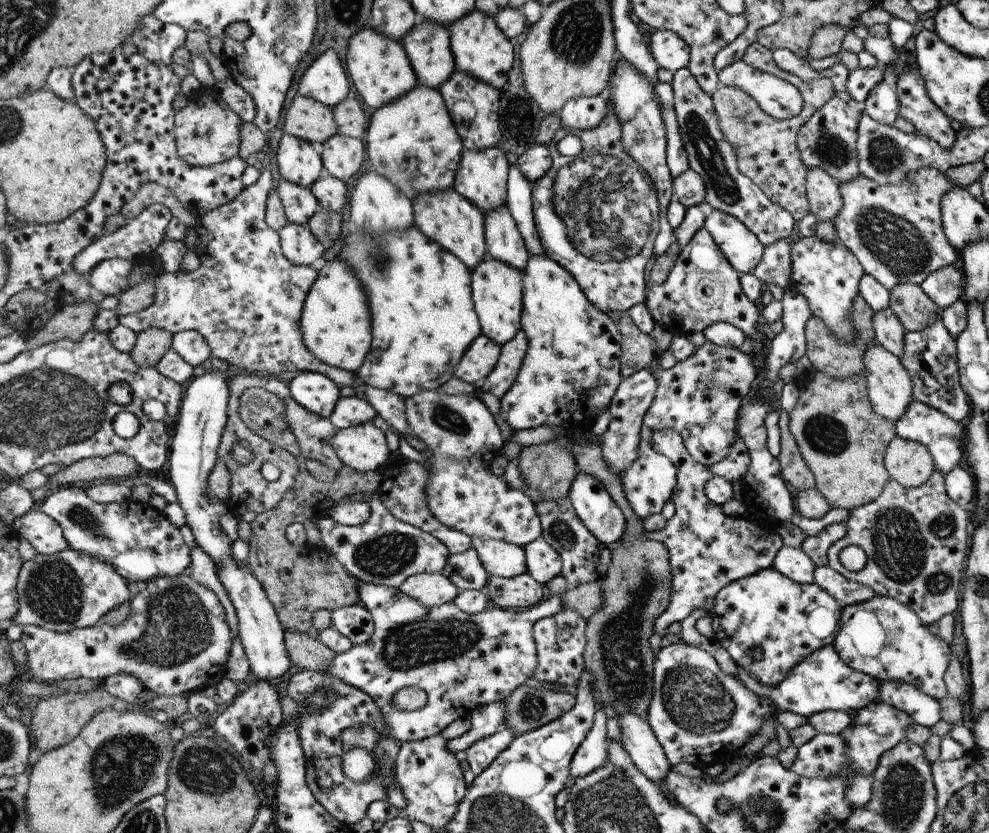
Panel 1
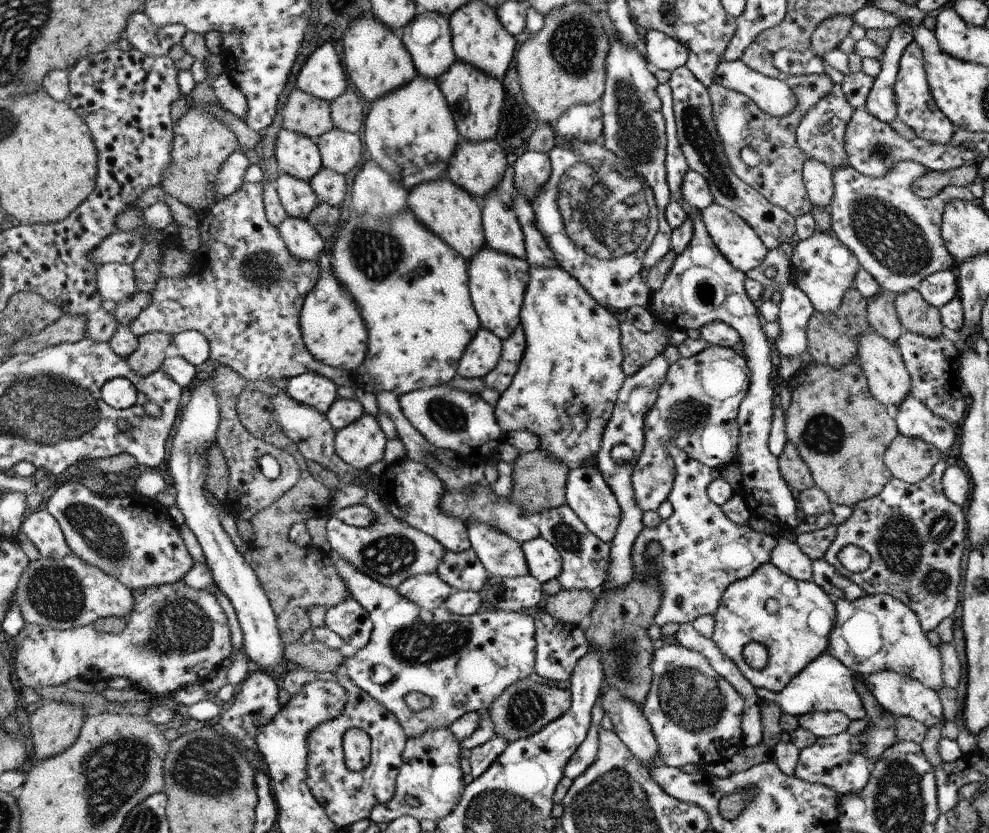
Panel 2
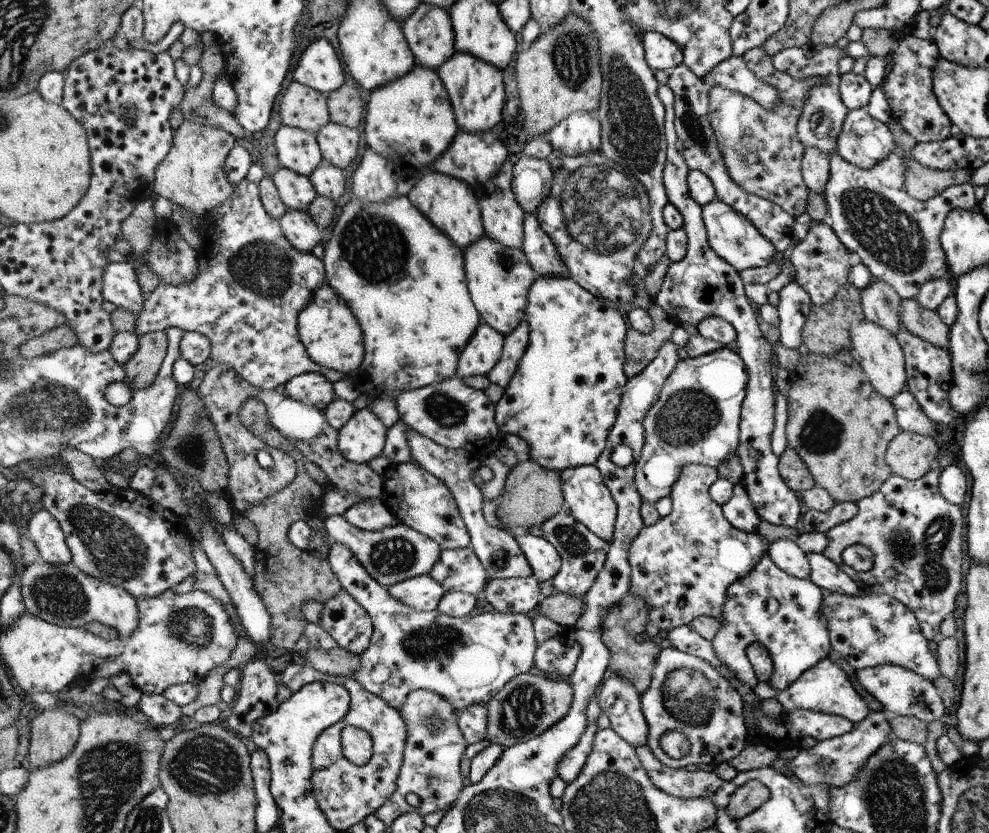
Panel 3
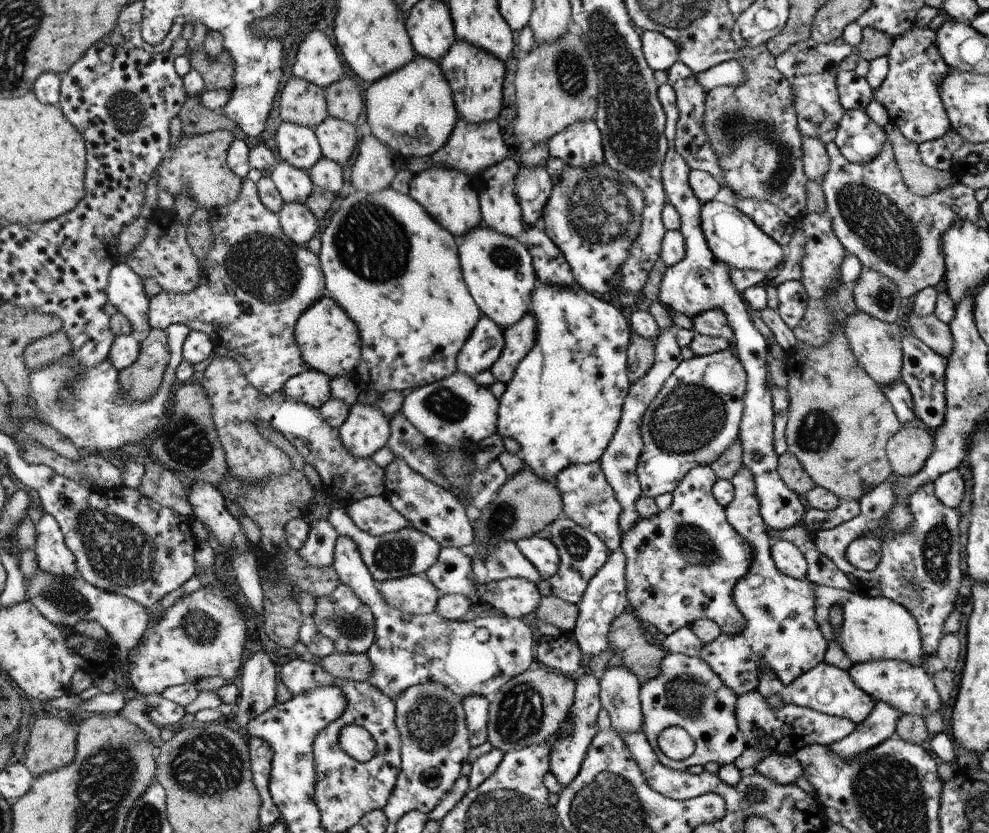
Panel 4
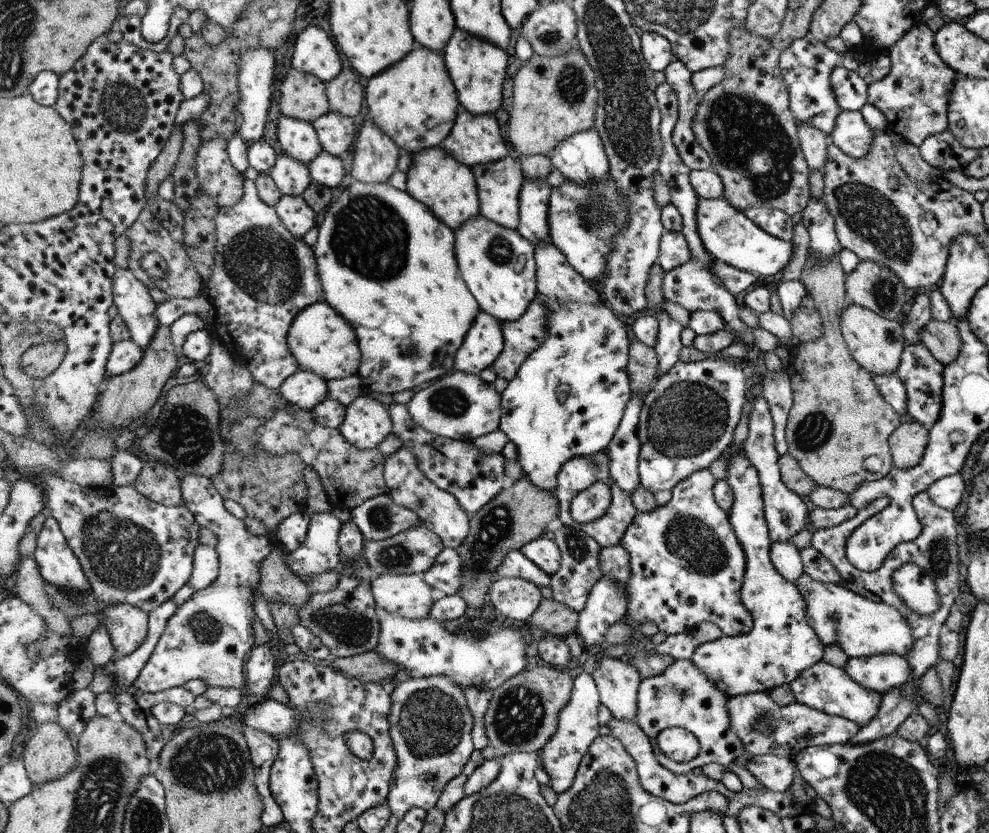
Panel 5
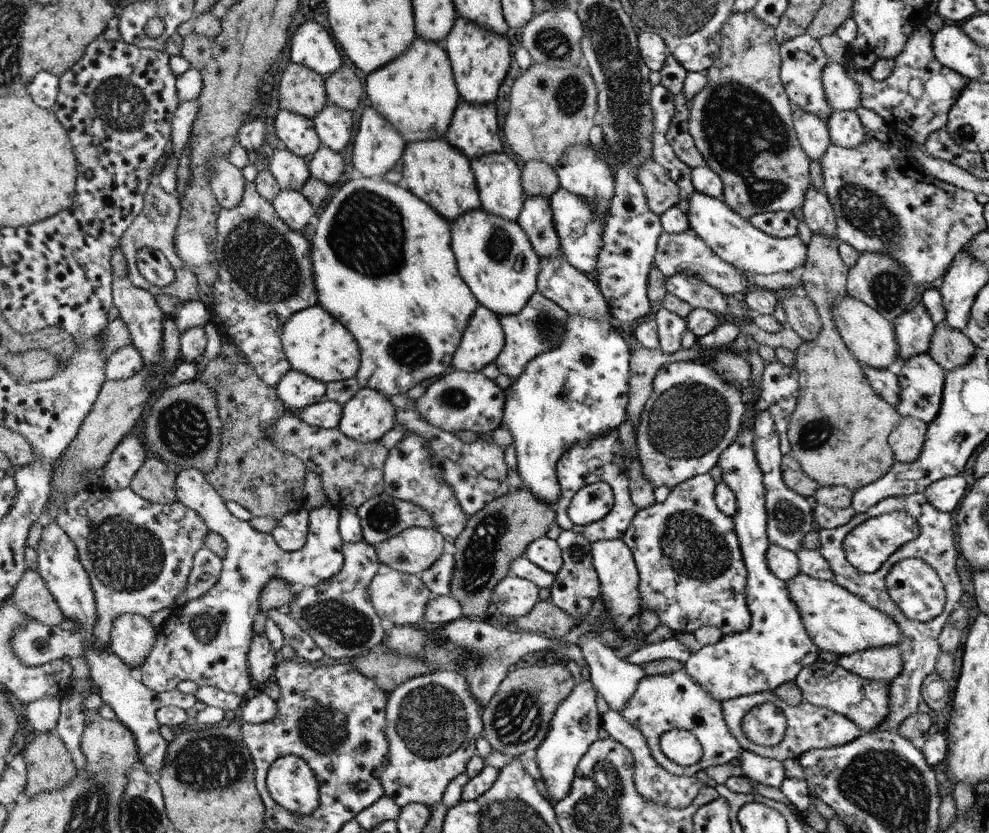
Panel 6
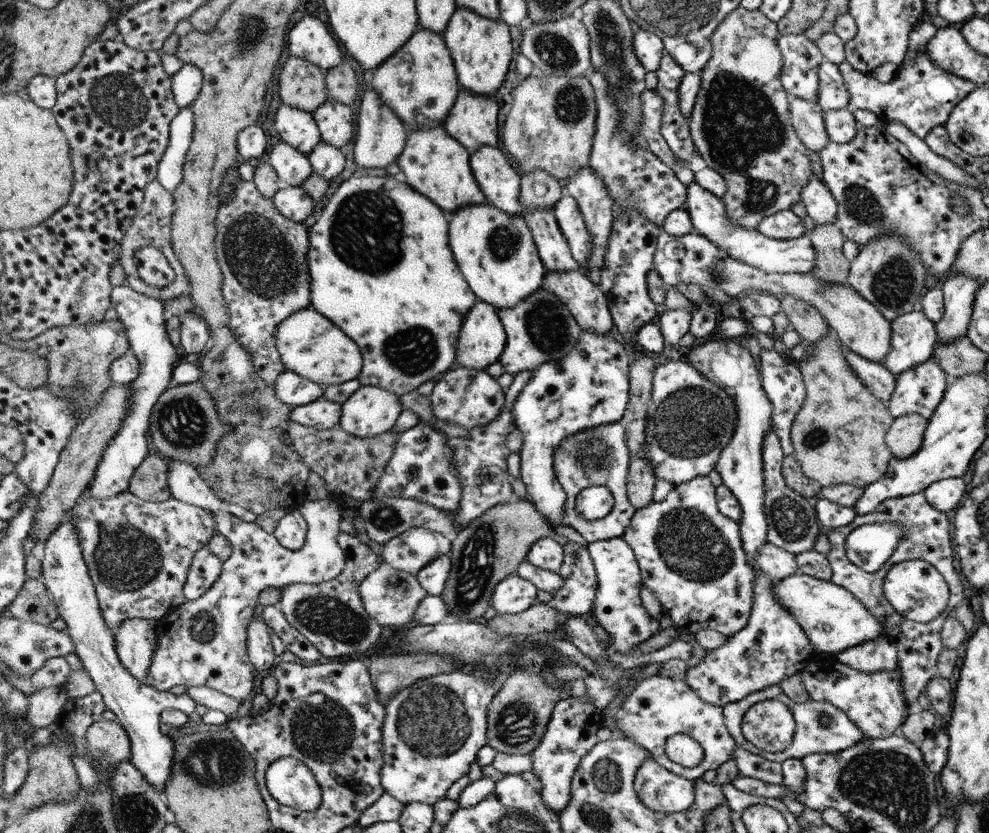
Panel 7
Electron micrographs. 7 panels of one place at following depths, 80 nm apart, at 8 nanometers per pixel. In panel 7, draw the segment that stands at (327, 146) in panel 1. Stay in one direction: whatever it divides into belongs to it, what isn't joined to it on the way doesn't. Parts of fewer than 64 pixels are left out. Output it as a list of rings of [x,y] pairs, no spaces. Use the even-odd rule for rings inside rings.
[[[328,100],[322,107],[313,113],[318,122],[322,142],[335,148],[343,148],[354,138],[354,114],[348,105],[340,104],[336,100]]]

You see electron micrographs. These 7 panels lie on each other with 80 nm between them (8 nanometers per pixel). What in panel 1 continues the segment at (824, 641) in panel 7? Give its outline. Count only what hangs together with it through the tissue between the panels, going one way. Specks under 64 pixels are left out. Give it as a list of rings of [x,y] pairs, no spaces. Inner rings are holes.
[[[874,595],[867,601],[843,606],[838,635],[832,646],[847,665],[878,681],[906,682],[907,685],[934,697],[938,702],[948,694],[944,675],[951,662],[950,648],[946,648],[946,642],[942,642],[941,638],[928,632],[928,626],[919,619],[919,615],[913,609],[895,598]]]

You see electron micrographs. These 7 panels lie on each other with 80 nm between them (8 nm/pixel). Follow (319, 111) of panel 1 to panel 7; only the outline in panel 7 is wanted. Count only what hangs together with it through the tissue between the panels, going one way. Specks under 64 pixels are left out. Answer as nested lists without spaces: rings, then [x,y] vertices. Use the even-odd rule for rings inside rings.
[[[290,55],[280,72],[282,104],[313,114],[326,103],[326,82],[318,66]]]

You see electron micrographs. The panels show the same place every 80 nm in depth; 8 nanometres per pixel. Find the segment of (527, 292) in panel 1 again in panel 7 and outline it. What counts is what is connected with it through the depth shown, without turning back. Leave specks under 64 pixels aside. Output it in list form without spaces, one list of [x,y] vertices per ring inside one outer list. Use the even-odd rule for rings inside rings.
[[[580,330],[576,346],[564,356],[563,360],[544,362],[536,370],[532,370],[532,378],[518,394],[516,402],[512,404],[514,416],[513,428],[518,429],[522,436],[520,455],[520,479],[529,495],[529,500],[539,509],[540,514],[554,527],[564,516],[564,506],[567,504],[567,494],[556,479],[555,452],[568,438],[588,428],[598,428],[606,424],[616,424],[624,416],[628,406],[628,354],[626,348],[612,340],[610,334],[596,334]]]

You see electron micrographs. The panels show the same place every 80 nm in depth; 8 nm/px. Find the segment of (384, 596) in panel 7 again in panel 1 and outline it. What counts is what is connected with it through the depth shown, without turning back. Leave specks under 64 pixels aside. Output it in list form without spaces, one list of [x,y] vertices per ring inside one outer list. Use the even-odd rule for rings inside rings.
[[[418,573],[412,575],[399,587],[426,608],[439,607],[453,601],[461,591],[448,576],[440,573]]]

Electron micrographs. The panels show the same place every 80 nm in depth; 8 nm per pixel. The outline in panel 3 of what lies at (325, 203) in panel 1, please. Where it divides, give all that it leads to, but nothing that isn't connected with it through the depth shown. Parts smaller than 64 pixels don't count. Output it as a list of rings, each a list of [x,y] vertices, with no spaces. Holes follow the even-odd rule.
[[[323,159],[323,162],[315,168],[309,178],[311,183],[315,185],[315,191],[318,195],[338,200],[344,193],[344,186],[346,186],[345,171],[326,159]]]

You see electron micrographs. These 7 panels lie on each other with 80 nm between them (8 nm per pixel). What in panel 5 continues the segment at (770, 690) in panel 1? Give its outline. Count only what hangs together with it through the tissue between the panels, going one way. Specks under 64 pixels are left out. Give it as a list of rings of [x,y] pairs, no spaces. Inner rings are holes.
[[[823,659],[802,671],[799,678],[791,682],[790,688],[795,696],[795,702],[807,704],[832,715],[847,717],[860,727],[866,727],[875,718],[883,702],[883,694],[880,691],[864,687],[856,682],[846,669],[830,665]]]

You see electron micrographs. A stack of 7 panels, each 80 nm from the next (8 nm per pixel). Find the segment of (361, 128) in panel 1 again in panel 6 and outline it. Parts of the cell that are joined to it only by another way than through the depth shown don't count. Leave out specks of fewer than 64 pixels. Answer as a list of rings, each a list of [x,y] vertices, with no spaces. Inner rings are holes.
[[[342,64],[336,72],[329,76],[327,81],[328,103],[339,108],[355,111],[360,106],[360,99],[364,94],[360,78],[353,68]]]

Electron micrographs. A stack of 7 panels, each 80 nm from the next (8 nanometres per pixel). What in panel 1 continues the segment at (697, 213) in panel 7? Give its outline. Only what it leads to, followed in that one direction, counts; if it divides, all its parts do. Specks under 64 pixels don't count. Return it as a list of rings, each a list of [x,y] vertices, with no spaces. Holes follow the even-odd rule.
[[[711,209],[704,227],[740,274],[751,273],[763,260],[764,244],[747,225],[730,213]]]

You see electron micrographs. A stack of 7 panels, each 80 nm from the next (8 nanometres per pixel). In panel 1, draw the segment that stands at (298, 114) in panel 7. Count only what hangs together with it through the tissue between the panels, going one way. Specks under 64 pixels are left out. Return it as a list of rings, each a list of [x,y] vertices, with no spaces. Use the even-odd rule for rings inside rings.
[[[285,132],[276,154],[281,178],[310,188],[325,173],[319,150],[307,140]]]

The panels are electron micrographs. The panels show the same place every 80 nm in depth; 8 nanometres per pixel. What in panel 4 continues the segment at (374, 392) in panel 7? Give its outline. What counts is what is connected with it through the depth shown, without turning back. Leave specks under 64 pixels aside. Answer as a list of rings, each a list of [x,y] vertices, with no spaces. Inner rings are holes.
[[[354,403],[346,422],[339,428],[342,444],[354,455],[360,458],[370,458],[391,438],[391,421],[378,405]]]

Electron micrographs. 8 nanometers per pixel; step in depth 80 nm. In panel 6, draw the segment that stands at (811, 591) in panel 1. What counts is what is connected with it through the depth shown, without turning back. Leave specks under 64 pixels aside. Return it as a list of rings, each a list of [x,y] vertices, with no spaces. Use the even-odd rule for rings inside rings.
[[[754,417],[750,422],[743,435],[720,457],[717,466],[722,470],[723,484],[732,490],[737,501],[738,511],[732,518],[740,549],[746,558],[747,573],[750,574],[747,605],[750,606],[751,628],[723,637],[717,644],[704,646],[683,664],[686,673],[718,702],[765,691],[774,692],[780,685],[794,682],[805,667],[819,659],[819,648],[802,624],[788,584],[779,580],[767,564],[767,552],[772,545],[767,538],[766,486],[763,485],[763,472],[755,454]]]

